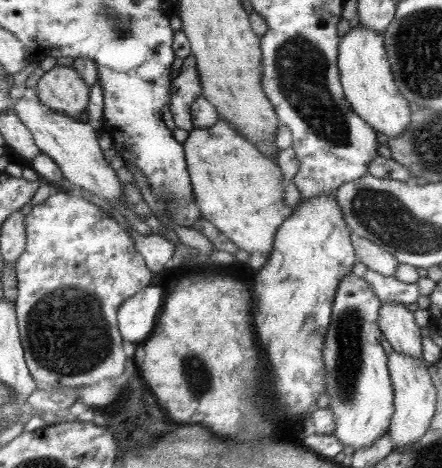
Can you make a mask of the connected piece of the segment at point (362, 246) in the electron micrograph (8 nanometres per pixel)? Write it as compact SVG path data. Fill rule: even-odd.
M349 230L349 236L357 261L361 261L372 271L392 276L397 263L399 263L394 256L351 230Z

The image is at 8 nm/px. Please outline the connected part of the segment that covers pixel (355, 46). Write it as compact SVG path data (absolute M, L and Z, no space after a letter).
M353 20L351 28L338 42L336 67L344 99L350 104L352 111L370 124L373 131L387 138L401 136L401 132L407 128L410 111L407 100L393 82L382 33L359 25L359 22Z

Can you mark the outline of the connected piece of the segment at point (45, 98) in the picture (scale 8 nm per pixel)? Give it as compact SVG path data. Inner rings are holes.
M55 65L43 73L36 83L41 104L75 117L88 103L88 86L72 66Z

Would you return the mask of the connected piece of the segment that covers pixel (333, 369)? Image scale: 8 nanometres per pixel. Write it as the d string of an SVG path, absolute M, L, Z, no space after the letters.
M349 271L339 281L332 298L330 323L323 343L322 360L324 364L324 388L329 398L327 408L334 414L335 428L333 435L339 439L342 446L350 446L353 450L366 447L378 439L388 430L393 414L393 389L387 369L387 354L380 344L381 332L377 324L377 311L380 300L371 287L362 278L357 278L353 271Z

